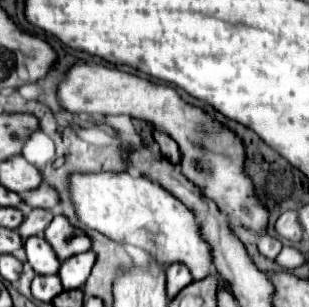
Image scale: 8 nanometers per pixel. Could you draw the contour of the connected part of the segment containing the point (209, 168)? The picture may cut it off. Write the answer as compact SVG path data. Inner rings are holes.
M73 64L57 84L57 100L61 108L69 112L127 114L131 118L141 118L157 128L163 128L179 144L179 150L183 154L179 170L191 182L195 182L207 198L215 200L223 214L241 220L243 226L257 232L257 246L261 256L265 256L267 260L275 260L275 256L281 252L281 242L265 234L269 212L253 196L253 184L243 174L245 150L241 140L221 124L213 122L199 108L185 104L175 88L155 86L139 76L119 72L101 64Z

